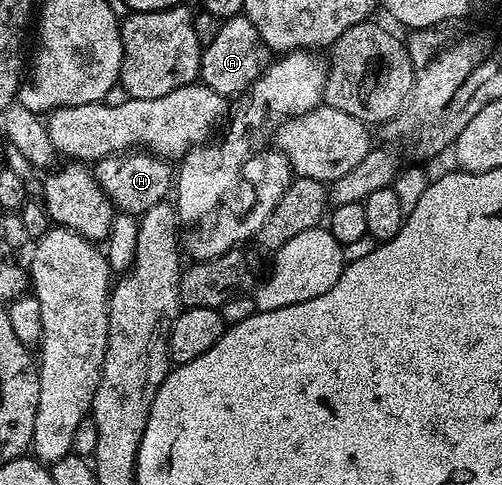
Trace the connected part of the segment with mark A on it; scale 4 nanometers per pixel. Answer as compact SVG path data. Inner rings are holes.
M245 16L225 19L216 32L216 40L202 47L202 63L198 69L201 85L223 96L241 96L249 90L272 61L272 51L260 40L260 32Z

